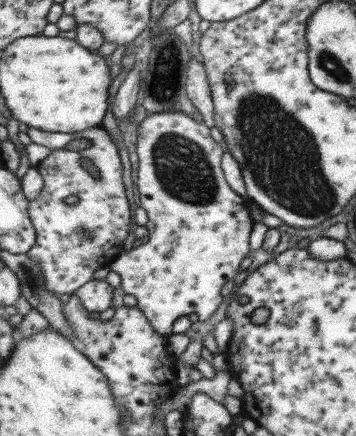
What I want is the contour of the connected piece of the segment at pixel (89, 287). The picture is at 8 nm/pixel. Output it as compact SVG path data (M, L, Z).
M91 279L73 293L73 297L81 303L89 313L103 313L114 304L114 288L105 279Z

